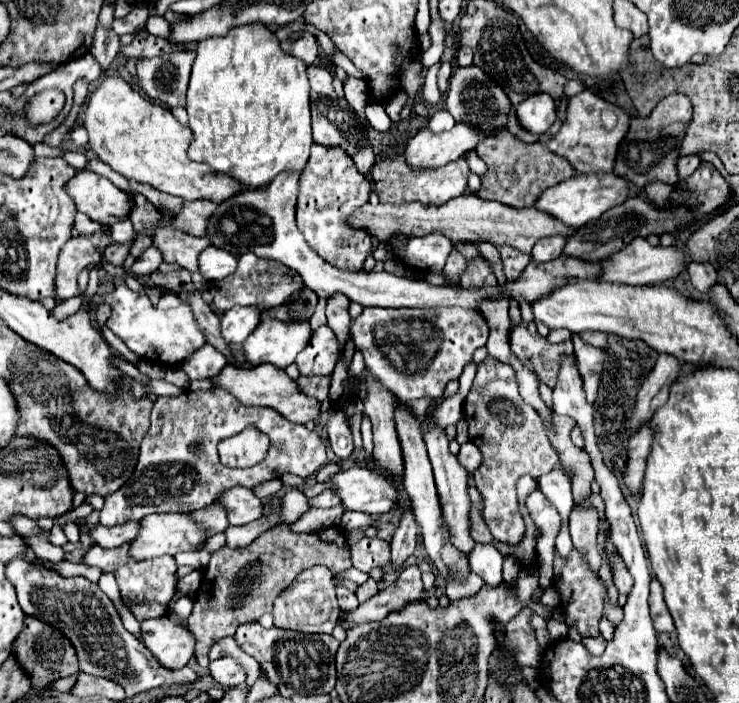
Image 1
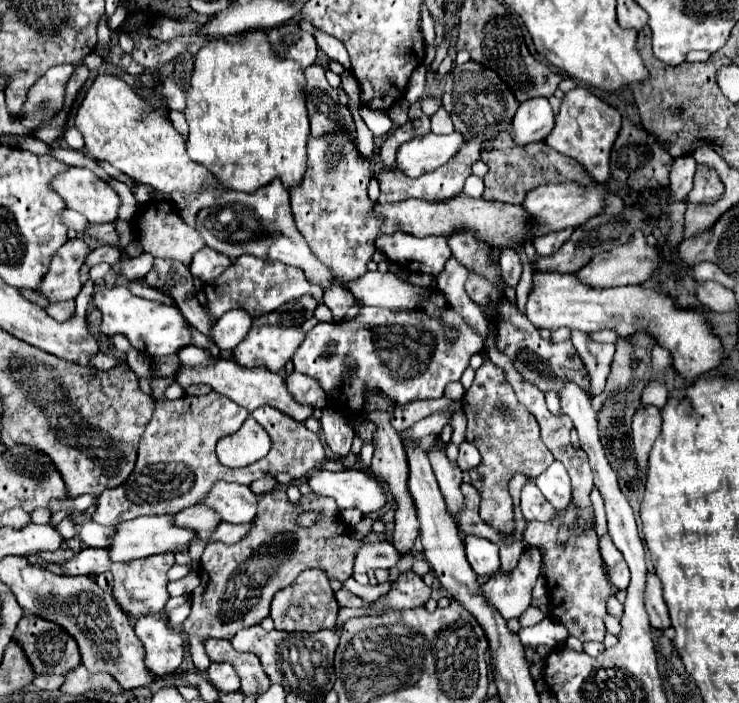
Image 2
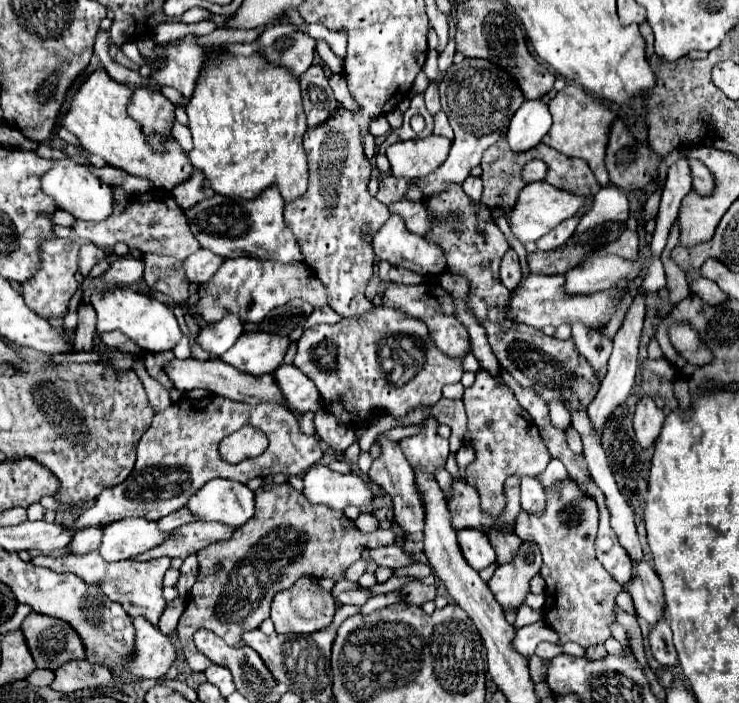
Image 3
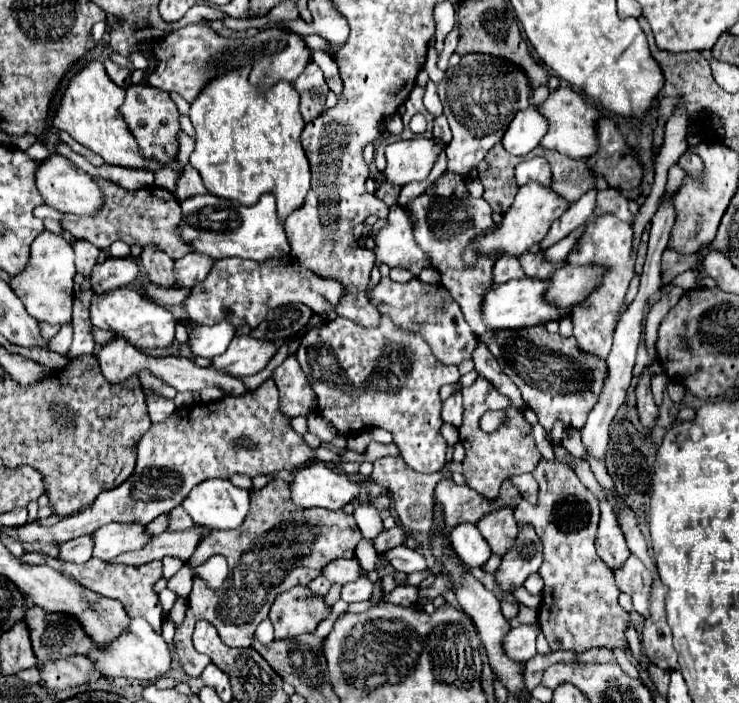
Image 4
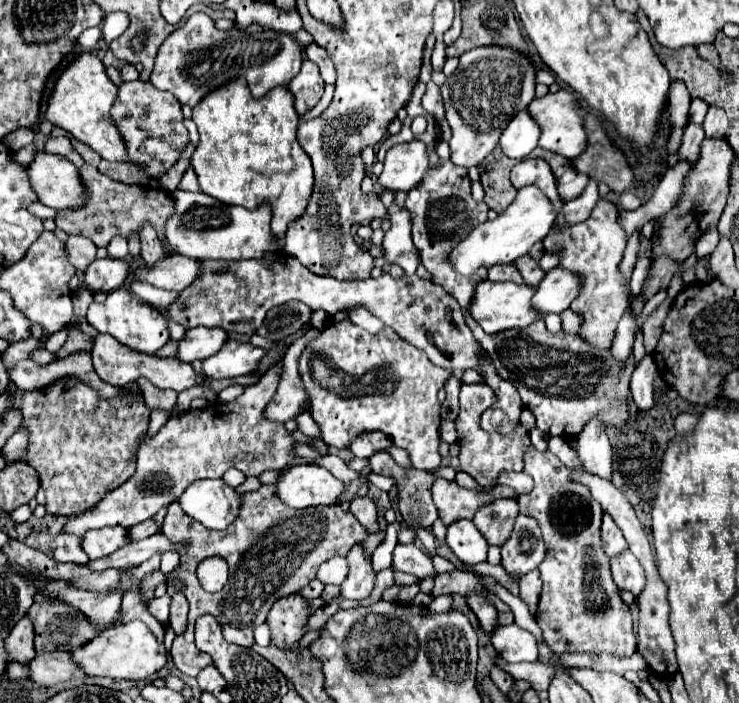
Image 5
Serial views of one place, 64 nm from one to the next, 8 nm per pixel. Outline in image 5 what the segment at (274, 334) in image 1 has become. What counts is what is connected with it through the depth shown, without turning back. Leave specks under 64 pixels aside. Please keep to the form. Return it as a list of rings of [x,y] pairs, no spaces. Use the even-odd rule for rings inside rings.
[[[228,340],[220,352],[204,360],[202,374],[212,380],[252,374],[254,368],[258,368],[258,360],[262,360],[262,356],[266,356],[266,350],[252,346],[250,342],[242,344]]]

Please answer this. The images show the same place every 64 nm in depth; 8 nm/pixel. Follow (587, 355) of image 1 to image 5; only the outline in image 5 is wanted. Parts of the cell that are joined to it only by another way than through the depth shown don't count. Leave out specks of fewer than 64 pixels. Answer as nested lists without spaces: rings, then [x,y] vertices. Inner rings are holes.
[[[598,200],[588,220],[568,226],[560,232],[552,230],[544,240],[546,250],[560,248],[560,268],[570,270],[582,278],[580,296],[572,302],[570,310],[582,316],[582,330],[578,330],[578,336],[582,336],[594,348],[602,348],[602,350],[610,348],[616,324],[626,312],[626,308],[630,306],[630,298],[626,296],[626,284],[618,270],[626,242],[628,242],[628,234],[618,224],[616,206],[604,200]]]

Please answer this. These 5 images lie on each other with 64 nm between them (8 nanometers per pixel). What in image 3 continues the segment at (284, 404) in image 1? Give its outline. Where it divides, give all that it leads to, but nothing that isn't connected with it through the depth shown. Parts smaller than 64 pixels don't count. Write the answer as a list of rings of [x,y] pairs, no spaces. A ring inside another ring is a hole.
[[[194,358],[188,360],[172,360],[166,364],[166,374],[172,380],[172,384],[182,390],[194,390],[194,388],[208,388],[218,396],[236,400],[236,402],[246,402],[246,404],[262,404],[262,402],[276,402],[276,404],[286,404],[282,400],[282,390],[278,390],[278,384],[274,384],[274,376],[272,374],[262,374],[262,376],[250,376],[248,372],[238,372],[236,368],[230,368],[230,364],[226,364],[220,358],[212,358],[208,362],[200,362]]]

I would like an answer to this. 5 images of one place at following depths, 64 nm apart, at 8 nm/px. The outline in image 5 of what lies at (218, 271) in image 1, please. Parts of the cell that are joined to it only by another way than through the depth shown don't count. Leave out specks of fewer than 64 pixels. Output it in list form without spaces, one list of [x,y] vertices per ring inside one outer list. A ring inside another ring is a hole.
[[[168,256],[166,260],[158,262],[154,268],[136,268],[134,276],[140,282],[154,284],[158,288],[166,290],[184,290],[192,284],[194,278],[198,278],[202,262],[200,260],[188,260],[186,256]]]

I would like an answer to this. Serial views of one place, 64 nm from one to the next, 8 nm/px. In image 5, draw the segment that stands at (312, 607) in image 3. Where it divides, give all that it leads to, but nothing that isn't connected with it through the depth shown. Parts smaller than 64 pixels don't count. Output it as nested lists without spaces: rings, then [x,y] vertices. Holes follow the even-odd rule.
[[[298,592],[278,600],[270,608],[266,620],[272,630],[272,644],[278,648],[292,648],[306,634],[310,614],[310,602]]]

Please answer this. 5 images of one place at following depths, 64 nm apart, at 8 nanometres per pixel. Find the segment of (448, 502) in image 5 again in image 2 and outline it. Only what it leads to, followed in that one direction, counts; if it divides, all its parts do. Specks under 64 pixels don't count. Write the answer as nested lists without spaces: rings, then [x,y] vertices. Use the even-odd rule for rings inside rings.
[[[462,484],[464,492],[464,510],[460,514],[460,530],[470,536],[480,536],[486,538],[494,544],[508,544],[510,538],[502,538],[492,526],[488,526],[484,520],[478,516],[478,504],[480,504],[480,494],[472,484]]]

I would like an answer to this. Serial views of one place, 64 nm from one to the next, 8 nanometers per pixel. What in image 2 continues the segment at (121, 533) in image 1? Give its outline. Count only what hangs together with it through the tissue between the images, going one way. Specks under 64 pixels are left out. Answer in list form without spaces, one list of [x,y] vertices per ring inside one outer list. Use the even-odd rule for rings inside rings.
[[[86,522],[80,530],[80,540],[86,546],[108,548],[112,534],[114,534],[114,528],[110,528],[110,526],[100,526],[100,524],[94,524],[94,522]]]

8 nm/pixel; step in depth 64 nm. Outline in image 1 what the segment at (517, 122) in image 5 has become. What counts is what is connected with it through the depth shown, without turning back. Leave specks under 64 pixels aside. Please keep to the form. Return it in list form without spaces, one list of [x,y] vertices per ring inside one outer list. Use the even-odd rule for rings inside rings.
[[[550,94],[530,96],[516,106],[520,124],[532,134],[548,134],[548,128],[556,120],[556,104]]]

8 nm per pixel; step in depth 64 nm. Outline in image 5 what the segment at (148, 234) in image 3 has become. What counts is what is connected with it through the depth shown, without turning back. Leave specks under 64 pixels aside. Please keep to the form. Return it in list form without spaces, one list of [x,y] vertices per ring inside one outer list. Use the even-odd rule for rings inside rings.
[[[84,164],[80,172],[82,172],[82,180],[90,190],[90,202],[78,210],[60,210],[56,216],[58,228],[62,228],[68,234],[78,234],[78,236],[82,234],[90,238],[98,248],[106,248],[114,236],[122,236],[128,240],[132,234],[138,234],[144,224],[152,224],[152,228],[156,228],[158,232],[158,238],[162,238],[166,220],[174,214],[174,198],[170,192],[160,188],[128,186],[116,182],[100,174],[90,164]]]

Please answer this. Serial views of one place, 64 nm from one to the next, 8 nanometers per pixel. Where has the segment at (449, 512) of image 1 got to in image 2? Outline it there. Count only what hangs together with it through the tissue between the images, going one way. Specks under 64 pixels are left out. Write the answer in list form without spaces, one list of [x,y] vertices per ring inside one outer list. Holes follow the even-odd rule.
[[[430,452],[430,464],[432,470],[436,474],[436,480],[440,484],[440,492],[444,496],[446,508],[450,510],[450,516],[456,520],[458,524],[458,516],[462,512],[462,482],[464,482],[464,472],[460,470],[458,464],[452,464],[446,456],[446,452]]]

